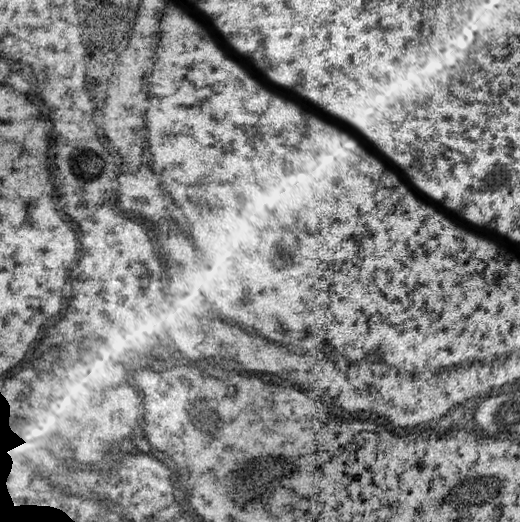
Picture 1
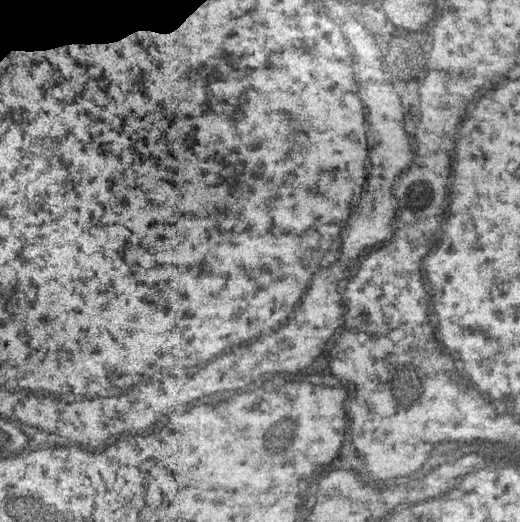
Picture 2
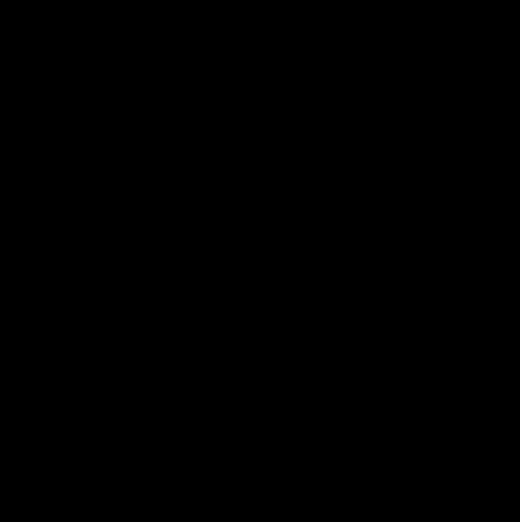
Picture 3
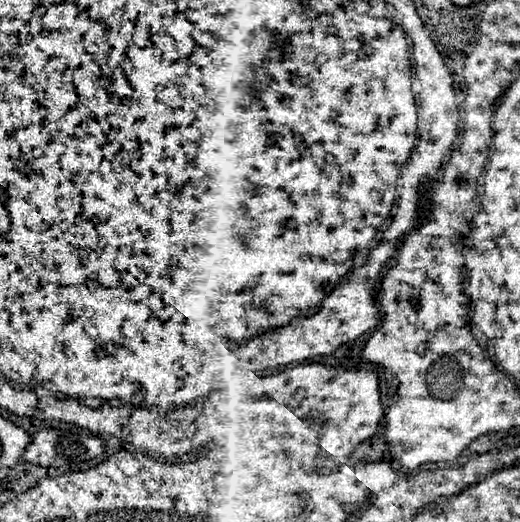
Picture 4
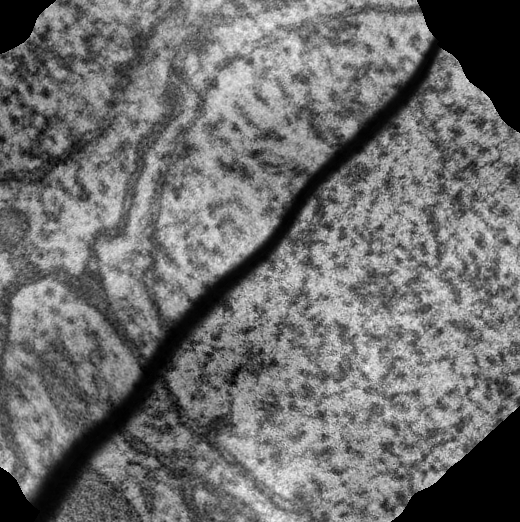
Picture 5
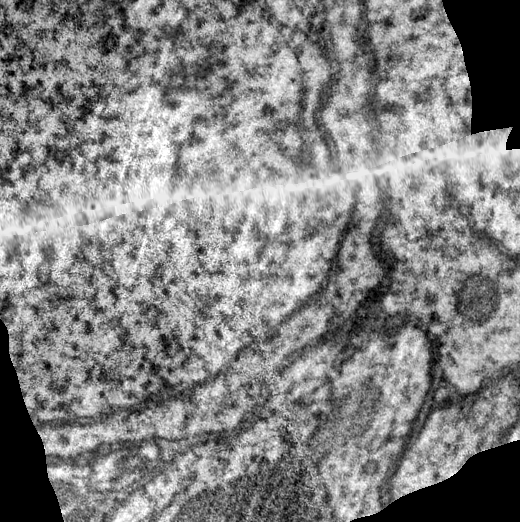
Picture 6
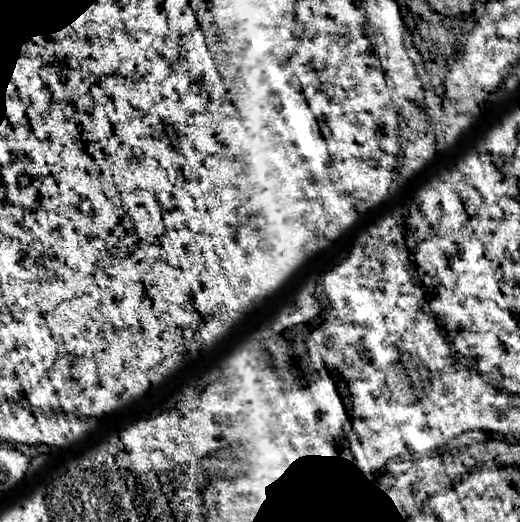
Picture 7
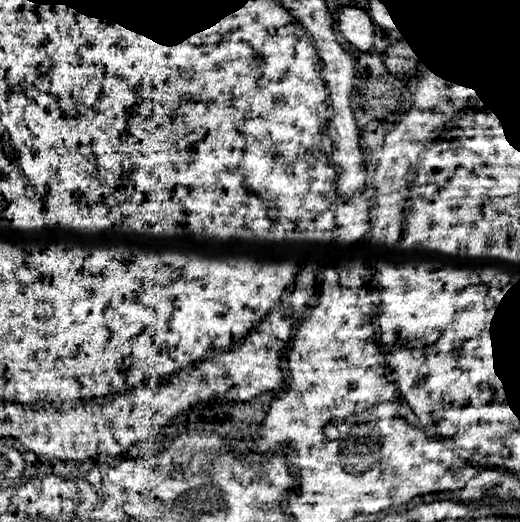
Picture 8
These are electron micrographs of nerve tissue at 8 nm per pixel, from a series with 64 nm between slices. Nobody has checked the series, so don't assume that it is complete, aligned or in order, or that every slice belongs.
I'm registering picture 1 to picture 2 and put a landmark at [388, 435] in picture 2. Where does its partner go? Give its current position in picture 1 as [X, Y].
[101, 424]

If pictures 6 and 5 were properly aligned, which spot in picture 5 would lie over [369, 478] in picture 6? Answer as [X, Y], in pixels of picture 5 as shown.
[39, 460]

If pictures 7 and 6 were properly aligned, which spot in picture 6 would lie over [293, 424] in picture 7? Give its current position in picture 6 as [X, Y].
[387, 386]

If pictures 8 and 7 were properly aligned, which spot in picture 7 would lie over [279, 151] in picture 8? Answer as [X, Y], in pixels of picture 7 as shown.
[326, 79]

